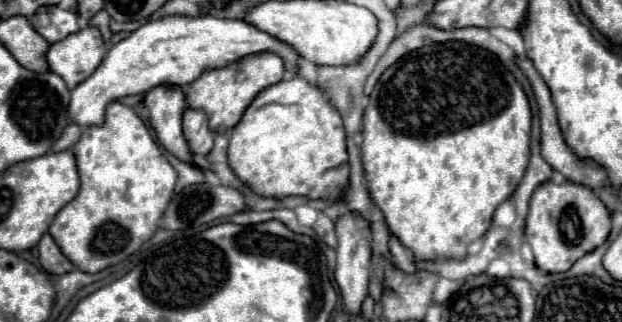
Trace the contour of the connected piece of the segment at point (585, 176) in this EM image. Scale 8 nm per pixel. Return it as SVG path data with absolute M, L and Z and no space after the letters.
M516 56L516 64L518 68L524 72L524 76L530 80L532 84L532 92L534 92L534 98L536 98L536 104L538 104L538 114L540 114L540 130L542 130L542 158L554 168L558 170L560 174L564 174L570 182L576 182L576 184L582 184L582 186L588 186L588 188L600 188L604 186L606 182L606 172L602 166L598 166L596 162L592 160L584 160L584 158L578 158L570 152L570 148L566 146L564 142L564 136L560 132L560 126L558 126L558 120L556 120L556 108L552 104L552 98L550 98L550 90L548 86L544 86L544 80L540 78L540 74L536 72L536 68L532 66L532 62L526 58L526 56Z

